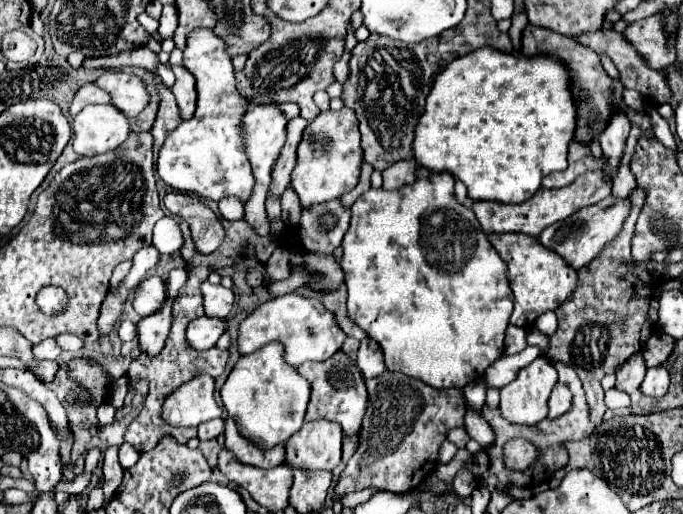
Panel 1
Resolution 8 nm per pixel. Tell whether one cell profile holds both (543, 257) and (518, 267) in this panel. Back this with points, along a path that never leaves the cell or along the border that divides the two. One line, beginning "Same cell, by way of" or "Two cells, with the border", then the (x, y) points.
Same cell, by way of (531, 261)

